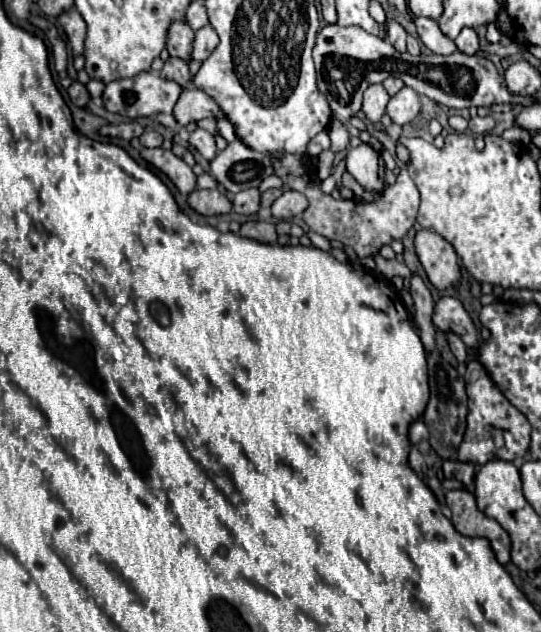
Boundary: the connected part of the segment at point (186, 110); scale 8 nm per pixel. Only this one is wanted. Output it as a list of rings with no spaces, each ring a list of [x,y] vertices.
[[[187,86],[183,94],[179,96],[173,116],[179,126],[187,126],[189,122],[197,122],[201,118],[225,118],[223,112],[219,112],[219,106],[211,96],[205,92],[199,92],[195,86]]]

